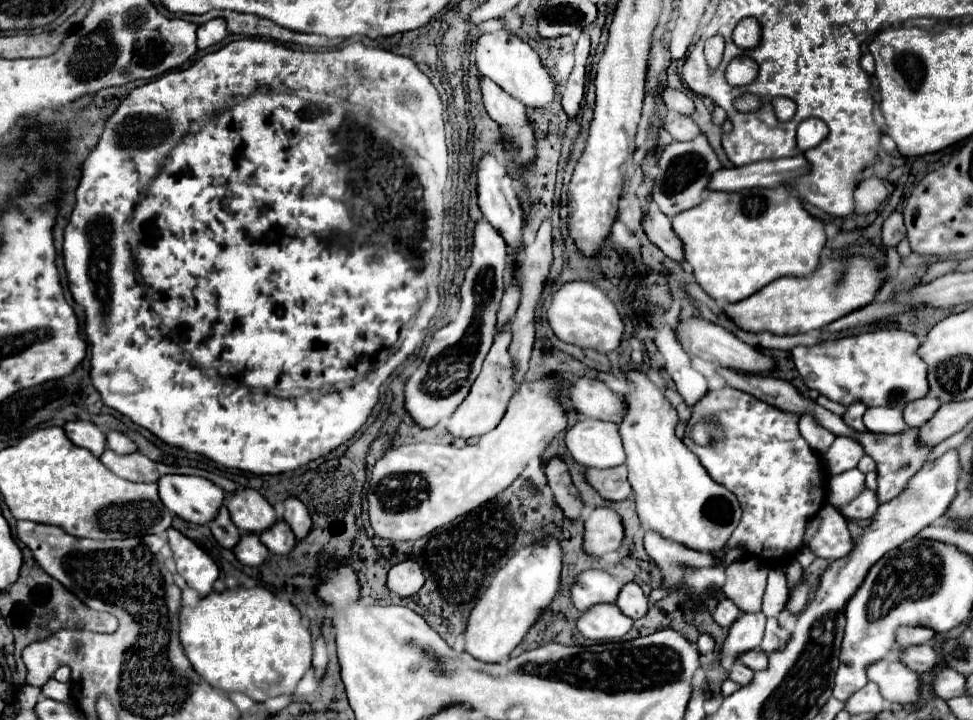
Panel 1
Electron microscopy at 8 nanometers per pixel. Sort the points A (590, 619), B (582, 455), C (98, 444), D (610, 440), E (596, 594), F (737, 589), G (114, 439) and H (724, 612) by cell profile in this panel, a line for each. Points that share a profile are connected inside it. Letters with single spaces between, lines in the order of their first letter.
A
B D
C
E
F
G
H

